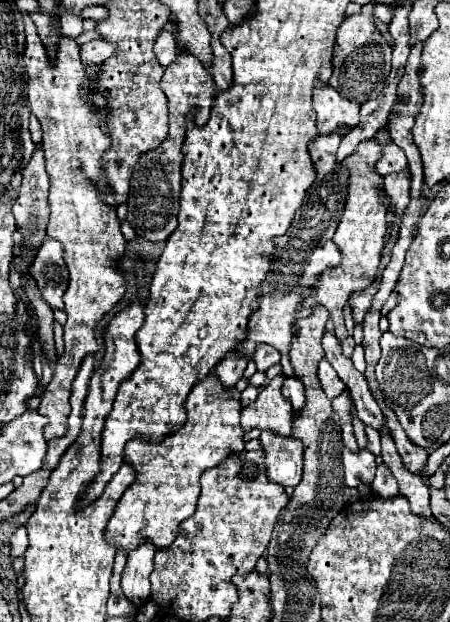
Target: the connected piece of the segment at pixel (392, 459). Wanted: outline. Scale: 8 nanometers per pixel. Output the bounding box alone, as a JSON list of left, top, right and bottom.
[381,428,433,520]

